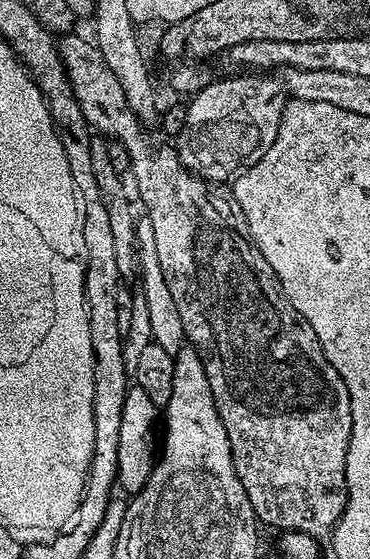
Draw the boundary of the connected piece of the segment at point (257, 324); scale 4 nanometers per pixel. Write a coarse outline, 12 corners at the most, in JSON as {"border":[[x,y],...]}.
{"border":[[103,51],[118,141],[258,522],[328,538],[351,401],[232,196],[157,149]]}

